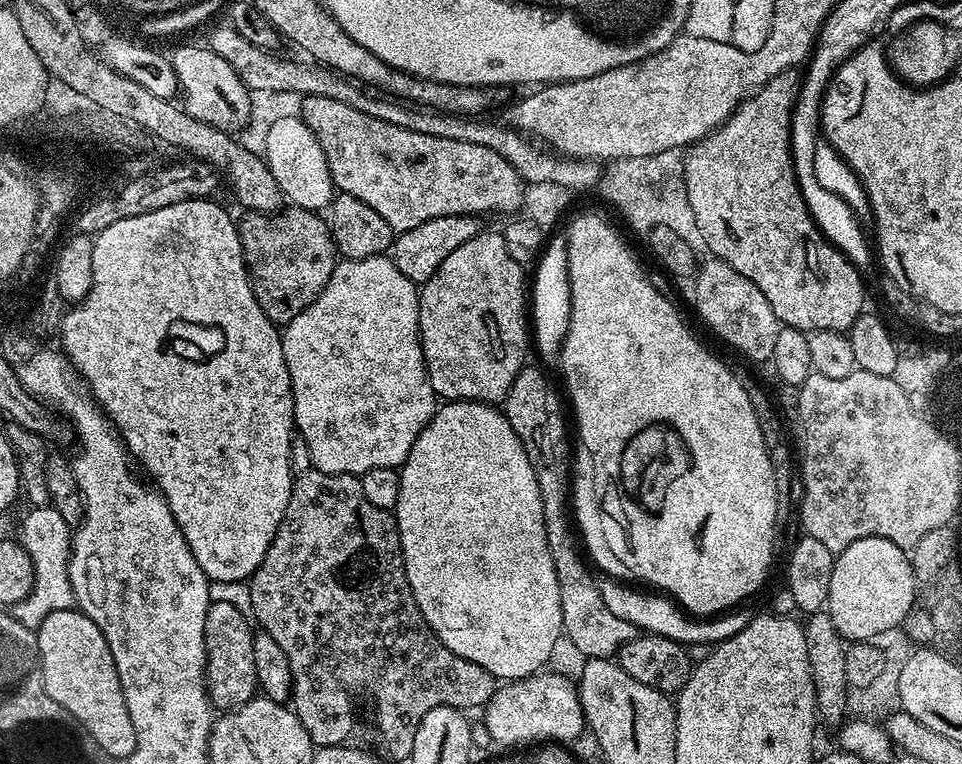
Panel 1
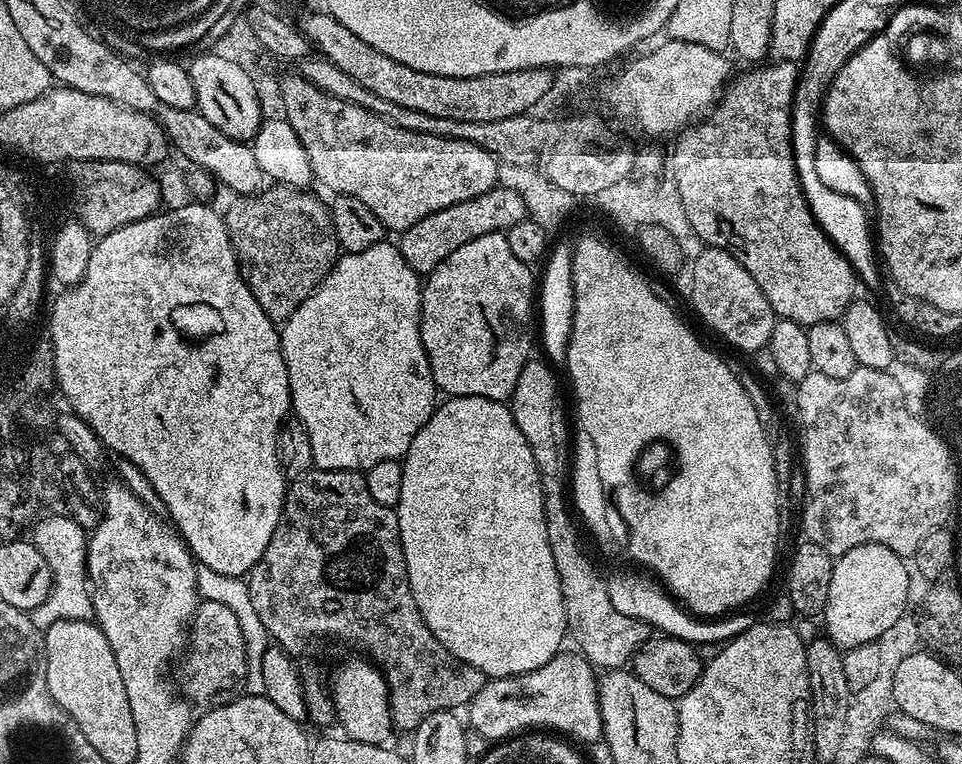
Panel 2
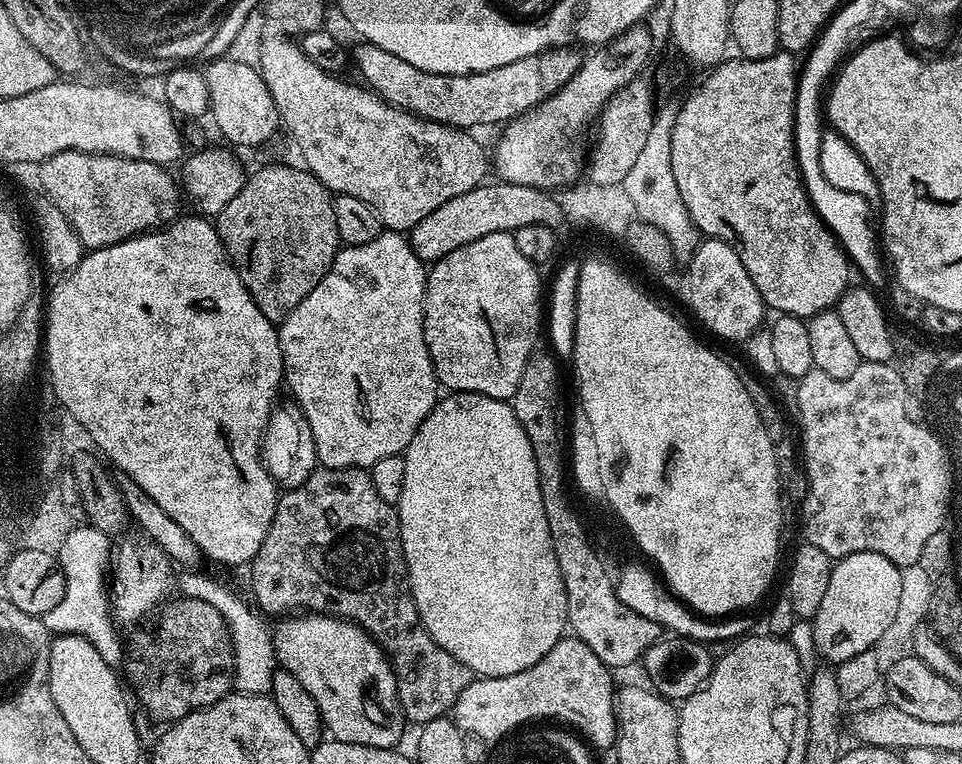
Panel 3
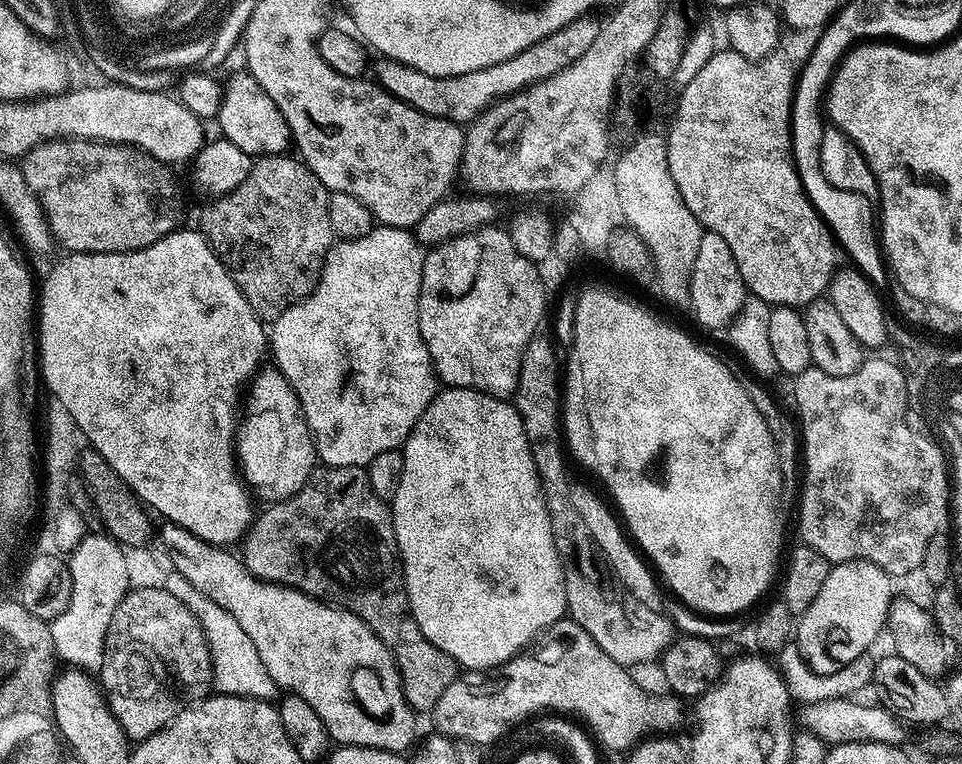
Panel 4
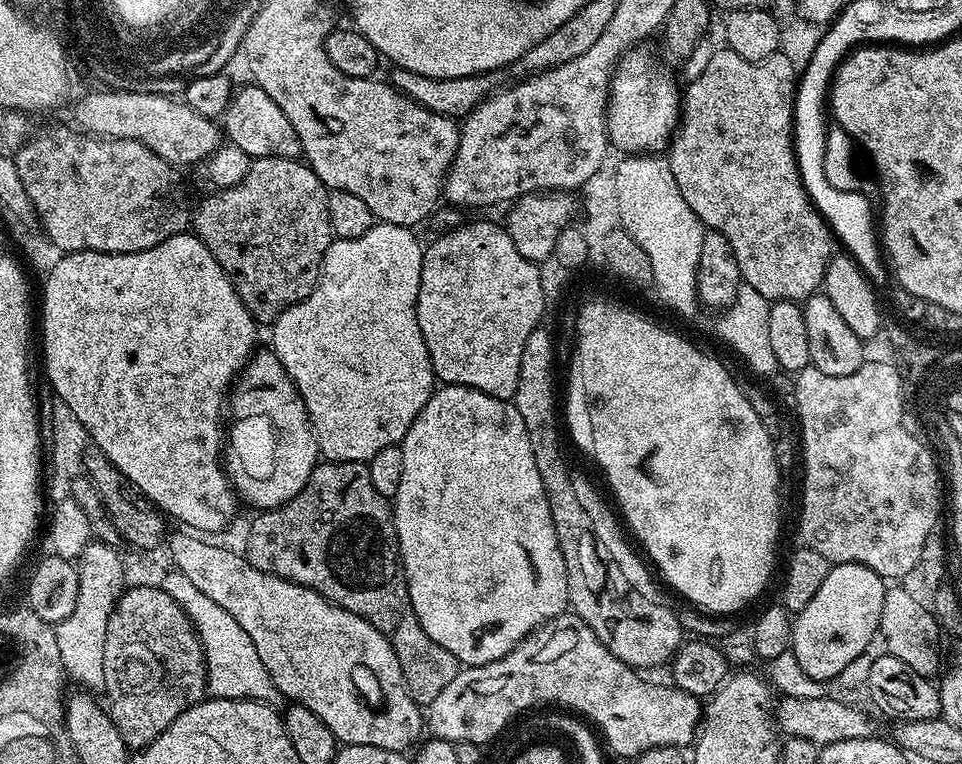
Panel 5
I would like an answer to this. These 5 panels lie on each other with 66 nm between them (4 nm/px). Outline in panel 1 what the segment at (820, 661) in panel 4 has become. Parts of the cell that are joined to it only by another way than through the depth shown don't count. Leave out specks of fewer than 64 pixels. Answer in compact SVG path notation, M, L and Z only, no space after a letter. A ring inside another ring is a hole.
M862 538L846 550L842 550L834 559L834 574L830 574L830 594L826 611L833 620L837 632L848 642L870 642L882 631L891 628L899 628L904 619L908 617L908 611L914 606L918 595L918 581L909 553L903 548L894 546L886 538Z

